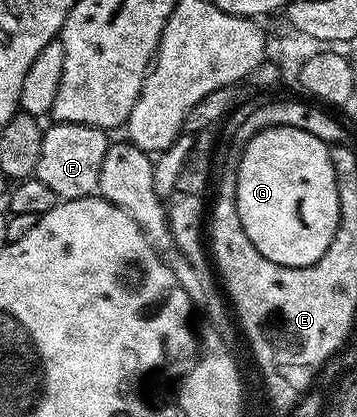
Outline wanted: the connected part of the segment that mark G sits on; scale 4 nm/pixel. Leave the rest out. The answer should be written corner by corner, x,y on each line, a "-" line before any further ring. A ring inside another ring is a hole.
291,126
264,128
246,143
238,162
239,218
243,222
243,230
247,230
247,238
251,238
255,250
259,250
263,258
279,266
306,268
319,262
327,246
331,246
337,225
341,223
341,192
335,182
329,150
330,145
315,138
315,134
307,134
307,130
295,130

